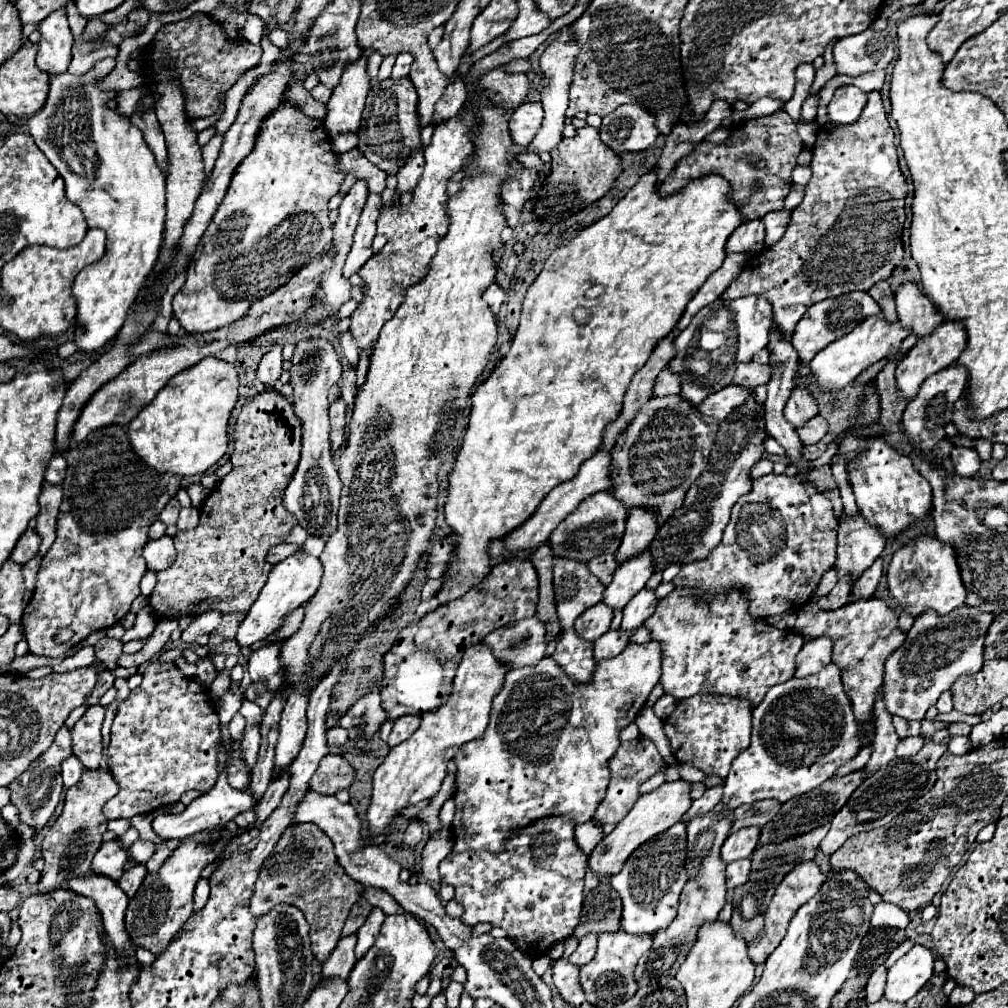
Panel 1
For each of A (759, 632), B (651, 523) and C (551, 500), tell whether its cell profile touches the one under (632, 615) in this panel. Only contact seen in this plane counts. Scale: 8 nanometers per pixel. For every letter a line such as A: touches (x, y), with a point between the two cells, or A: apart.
A: touches (652, 613)
B: apart
C: apart

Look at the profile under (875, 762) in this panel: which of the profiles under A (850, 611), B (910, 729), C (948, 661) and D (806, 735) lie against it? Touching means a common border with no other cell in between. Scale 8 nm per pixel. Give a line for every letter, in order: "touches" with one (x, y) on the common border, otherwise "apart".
A: touches (874, 703)
B: touches (894, 728)
C: touches (885, 704)
D: touches (873, 731)

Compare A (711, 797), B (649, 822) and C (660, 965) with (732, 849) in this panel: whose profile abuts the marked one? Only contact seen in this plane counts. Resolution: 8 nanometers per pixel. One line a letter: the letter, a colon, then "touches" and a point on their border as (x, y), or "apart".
A: apart
B: apart
C: touches (721, 848)

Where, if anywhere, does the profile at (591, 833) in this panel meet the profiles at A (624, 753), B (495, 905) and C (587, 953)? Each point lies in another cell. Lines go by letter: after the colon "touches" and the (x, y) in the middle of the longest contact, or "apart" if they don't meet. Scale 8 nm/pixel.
A: touches (597, 821)
B: touches (576, 842)
C: apart

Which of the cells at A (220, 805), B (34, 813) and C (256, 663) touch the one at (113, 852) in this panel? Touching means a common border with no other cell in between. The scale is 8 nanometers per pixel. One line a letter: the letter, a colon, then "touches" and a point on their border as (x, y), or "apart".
A: apart
B: apart
C: apart

